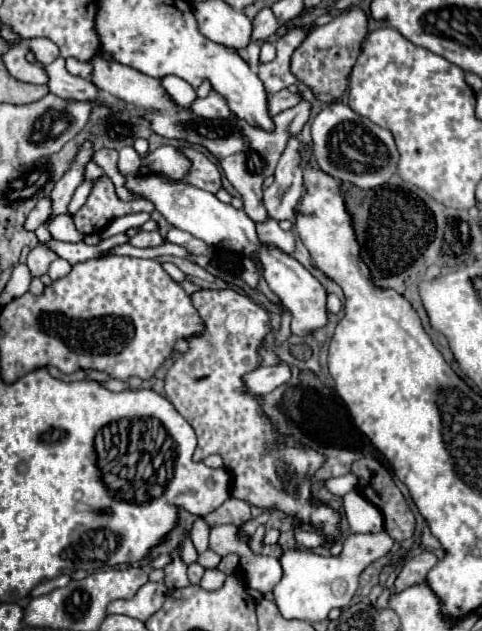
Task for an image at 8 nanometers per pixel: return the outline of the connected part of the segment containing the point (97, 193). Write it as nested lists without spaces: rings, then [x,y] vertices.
[[[101,175],[99,179],[93,181],[93,189],[85,205],[73,215],[73,221],[77,231],[81,231],[83,235],[91,235],[101,233],[113,219],[143,211],[149,213],[147,201],[129,201],[129,203],[121,201],[115,195],[111,179],[107,175]]]

